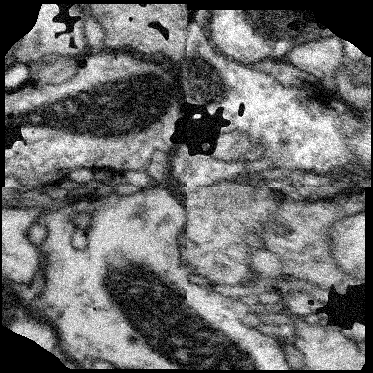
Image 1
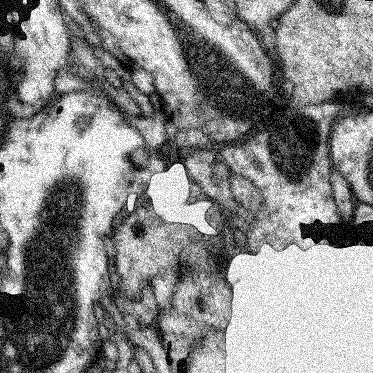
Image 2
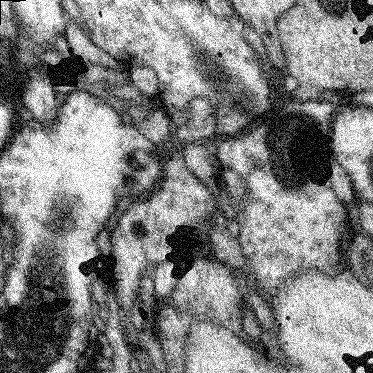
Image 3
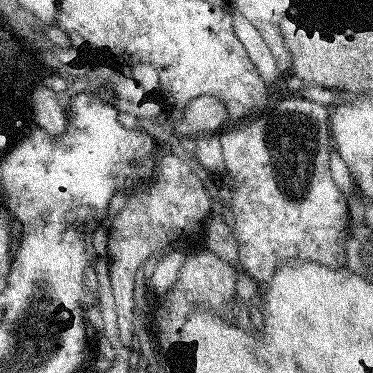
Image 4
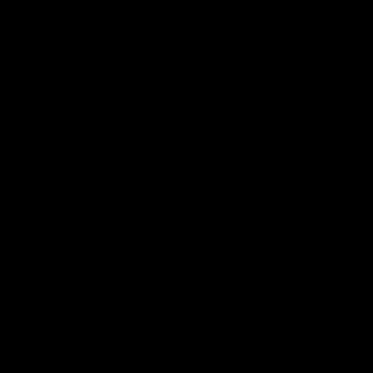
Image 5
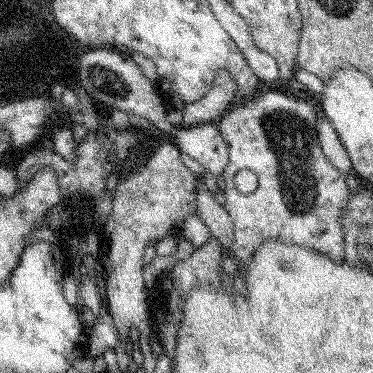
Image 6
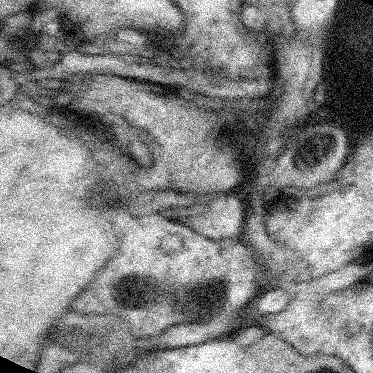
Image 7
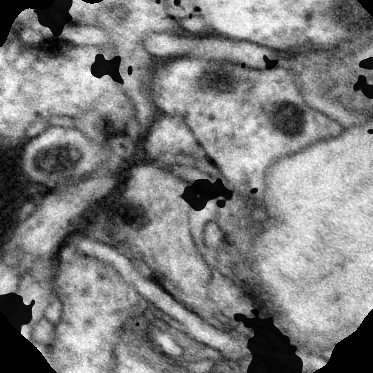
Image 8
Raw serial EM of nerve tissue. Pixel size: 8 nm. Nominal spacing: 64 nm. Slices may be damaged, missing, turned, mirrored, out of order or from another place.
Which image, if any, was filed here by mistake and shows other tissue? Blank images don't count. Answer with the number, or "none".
none

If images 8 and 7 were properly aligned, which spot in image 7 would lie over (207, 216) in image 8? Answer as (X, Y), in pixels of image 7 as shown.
(155, 169)

